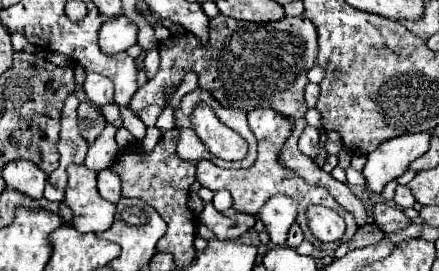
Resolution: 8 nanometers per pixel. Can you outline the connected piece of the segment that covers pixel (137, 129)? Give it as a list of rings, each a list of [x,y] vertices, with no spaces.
[[[121,107],[121,117],[123,117],[123,123],[125,123],[123,127],[129,129],[137,141],[141,141],[145,137],[145,133],[147,133],[145,123],[139,117],[135,117],[127,107]]]

